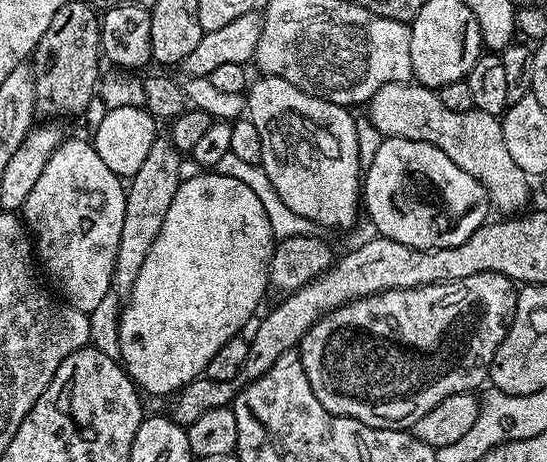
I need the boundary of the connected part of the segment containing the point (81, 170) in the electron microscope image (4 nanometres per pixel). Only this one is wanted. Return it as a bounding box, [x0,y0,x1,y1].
[23,137,126,314]

